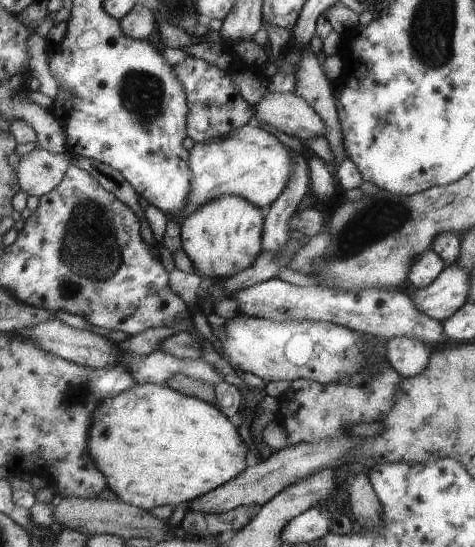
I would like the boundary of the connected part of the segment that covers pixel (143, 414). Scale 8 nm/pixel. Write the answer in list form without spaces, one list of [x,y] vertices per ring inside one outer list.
[[[138,383],[133,386],[133,389],[125,390],[117,394],[116,397],[110,397],[108,400],[102,401],[101,405],[98,405],[98,410],[94,413],[92,429],[89,430],[88,454],[93,459],[94,464],[105,474],[108,488],[115,492],[117,499],[119,498],[129,505],[134,505],[147,511],[152,510],[152,508],[158,508],[158,506],[164,506],[164,504],[176,507],[186,502],[192,502],[194,499],[216,490],[219,486],[232,480],[232,477],[237,477],[248,468],[248,460],[246,460],[248,444],[242,440],[237,425],[237,421],[227,417],[218,406],[202,399],[182,394],[167,384]]]

